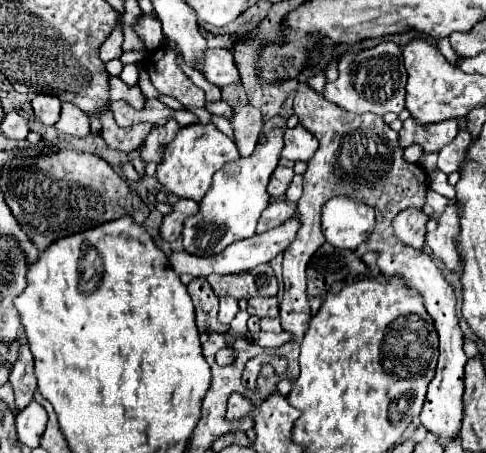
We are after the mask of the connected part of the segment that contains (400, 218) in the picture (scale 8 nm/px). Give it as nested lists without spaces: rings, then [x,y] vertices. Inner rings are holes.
[[[406,209],[406,211],[398,213],[392,223],[394,223],[394,235],[402,243],[422,249],[428,215],[424,215],[420,209]]]

